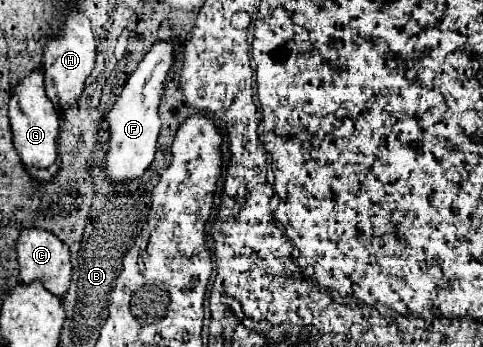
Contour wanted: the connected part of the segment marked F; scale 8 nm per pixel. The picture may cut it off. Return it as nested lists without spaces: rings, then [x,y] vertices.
[[[159,41],[155,43],[149,53],[141,59],[137,69],[129,75],[127,85],[117,99],[117,103],[109,111],[109,143],[107,143],[107,177],[111,181],[129,181],[139,177],[153,161],[157,151],[157,137],[161,129],[159,119],[159,103],[165,93],[165,79],[169,77],[175,63],[175,47],[173,41]]]

